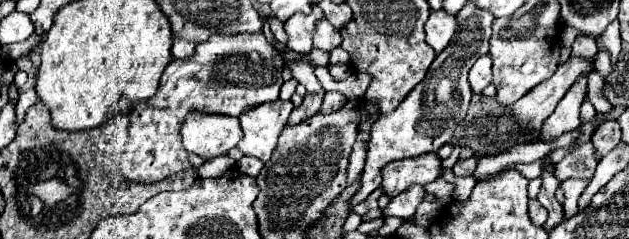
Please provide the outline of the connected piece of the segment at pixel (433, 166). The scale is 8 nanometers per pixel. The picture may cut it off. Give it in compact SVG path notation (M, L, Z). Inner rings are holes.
M421 154L415 158L395 160L383 168L383 192L395 196L411 184L429 184L441 174L441 158L437 154Z

